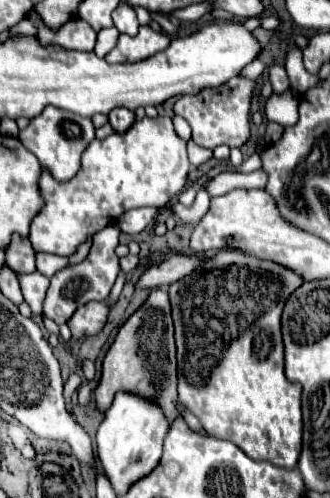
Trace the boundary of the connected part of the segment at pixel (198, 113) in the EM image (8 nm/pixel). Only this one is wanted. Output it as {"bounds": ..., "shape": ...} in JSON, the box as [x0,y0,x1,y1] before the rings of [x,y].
{"bounds":[175,77,257,147],"shape":[[[233,77],[229,83],[217,89],[203,89],[197,95],[183,95],[175,103],[175,113],[185,117],[193,129],[193,141],[201,147],[217,147],[229,145],[239,147],[249,139],[249,105],[251,95],[257,81],[249,81],[243,77]]]}

